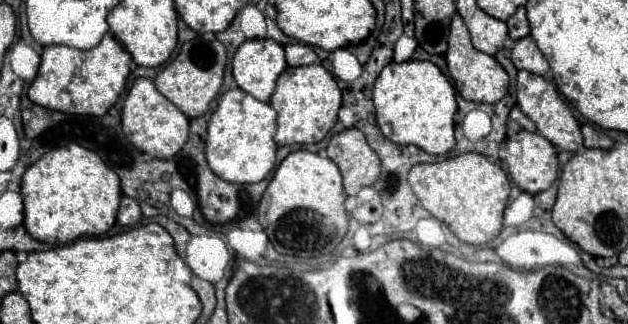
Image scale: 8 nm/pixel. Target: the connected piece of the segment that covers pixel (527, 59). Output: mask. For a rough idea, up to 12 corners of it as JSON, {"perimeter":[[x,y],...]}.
{"perimeter":[[531,37],[515,41],[511,61],[517,69],[545,75],[547,59]]}

